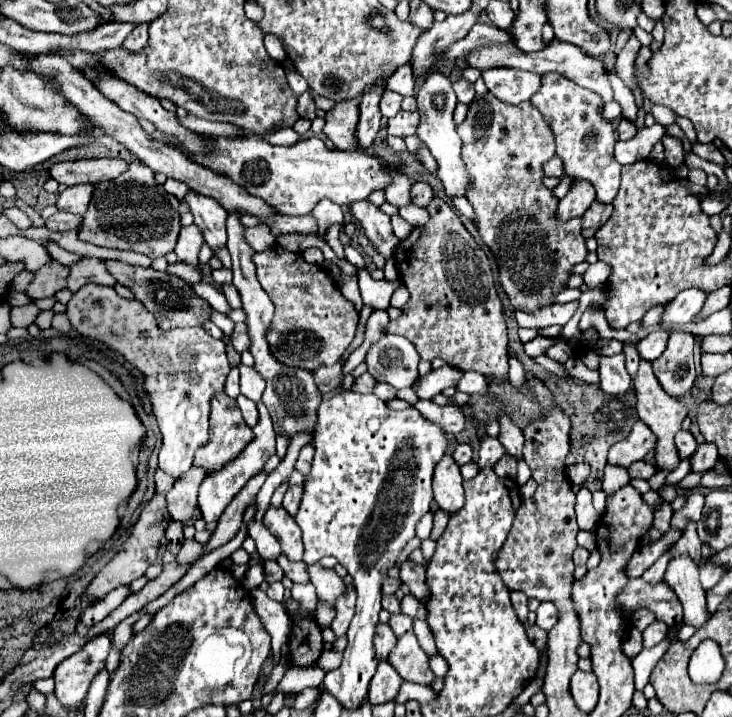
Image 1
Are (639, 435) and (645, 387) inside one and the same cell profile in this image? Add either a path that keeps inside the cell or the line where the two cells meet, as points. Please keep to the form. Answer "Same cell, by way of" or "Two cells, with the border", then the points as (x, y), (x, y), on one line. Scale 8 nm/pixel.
Two cells, with the border (639, 419), (656, 435), (657, 444), (655, 451)

